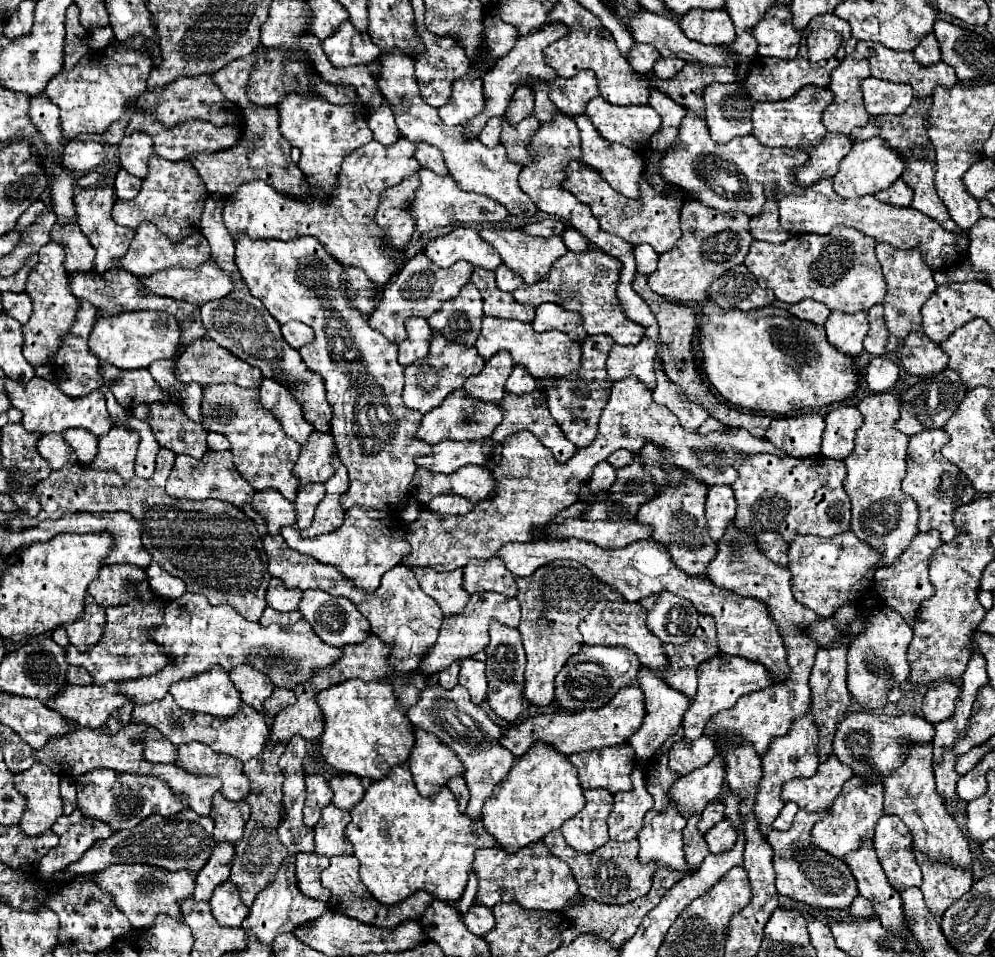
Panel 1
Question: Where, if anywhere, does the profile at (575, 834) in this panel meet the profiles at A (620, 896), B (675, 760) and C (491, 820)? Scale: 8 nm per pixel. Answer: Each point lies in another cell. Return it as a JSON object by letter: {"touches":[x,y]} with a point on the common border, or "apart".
{"A":{"touches":[579,850]},"B":"apart","C":{"touches":[577,812]}}

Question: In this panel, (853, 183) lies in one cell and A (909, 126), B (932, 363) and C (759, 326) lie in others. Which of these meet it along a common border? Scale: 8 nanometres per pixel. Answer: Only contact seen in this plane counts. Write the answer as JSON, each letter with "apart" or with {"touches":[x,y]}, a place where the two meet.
{"A":{"touches":[889,147]},"B":"apart","C":"apart"}

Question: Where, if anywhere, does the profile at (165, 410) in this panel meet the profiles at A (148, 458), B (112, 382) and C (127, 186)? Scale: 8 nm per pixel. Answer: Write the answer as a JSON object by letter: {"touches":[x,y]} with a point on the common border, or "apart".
{"A":{"touches":[152,433]},"B":{"touches":[159,400]},"C":"apart"}

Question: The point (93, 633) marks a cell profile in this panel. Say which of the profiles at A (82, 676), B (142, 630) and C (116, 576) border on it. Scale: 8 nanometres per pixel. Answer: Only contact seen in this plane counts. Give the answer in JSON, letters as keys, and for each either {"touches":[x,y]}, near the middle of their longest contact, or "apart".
{"A":"apart","B":{"touches":[98,639]},"C":{"touches":[97,604]}}

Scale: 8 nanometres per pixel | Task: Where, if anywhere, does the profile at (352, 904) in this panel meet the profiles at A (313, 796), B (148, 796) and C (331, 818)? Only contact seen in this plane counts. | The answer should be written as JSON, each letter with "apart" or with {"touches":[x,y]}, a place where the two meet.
{"A":"apart","B":"apart","C":{"touches":[341,855]}}

